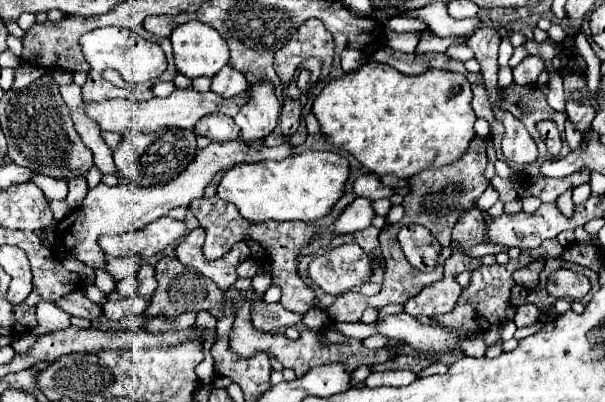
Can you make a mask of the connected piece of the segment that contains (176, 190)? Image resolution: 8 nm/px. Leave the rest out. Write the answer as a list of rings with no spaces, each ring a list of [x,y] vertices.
[[[226,141],[226,143],[210,143],[206,149],[200,149],[194,157],[194,161],[182,171],[174,181],[166,181],[166,185],[134,185],[132,181],[128,185],[118,183],[114,187],[108,187],[104,183],[96,185],[94,189],[88,191],[84,197],[82,205],[74,209],[68,217],[58,221],[56,225],[56,235],[58,239],[64,241],[66,249],[84,265],[92,269],[106,269],[106,259],[100,259],[100,247],[98,247],[98,237],[100,235],[122,235],[130,231],[138,231],[146,227],[148,223],[156,221],[162,215],[168,215],[170,209],[174,207],[188,207],[192,199],[202,197],[202,191],[206,185],[214,179],[216,173],[226,171],[238,163],[258,163],[266,159],[286,159],[294,153],[294,147],[288,143],[282,143],[278,147],[266,147],[262,143],[258,145],[244,145],[242,141]]]

